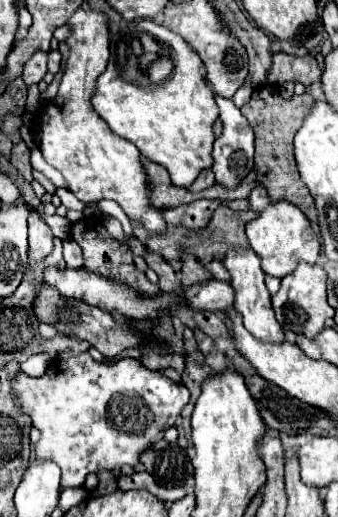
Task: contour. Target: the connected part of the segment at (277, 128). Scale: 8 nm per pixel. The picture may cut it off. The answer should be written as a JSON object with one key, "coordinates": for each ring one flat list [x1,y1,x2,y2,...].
{"coordinates":[[267,84,259,86,253,90,251,100,241,108,243,116,247,116,253,132,255,132,255,170,257,170,257,180,265,186,269,198,273,202,277,200,287,200,295,204,303,214,311,220,317,222,317,210,315,202,303,184,299,172,297,172,297,162,293,156,293,136,299,130,299,124,307,116,307,110,317,102,317,98,311,92,305,92,301,96,291,96,291,100,285,100,281,96,281,88,277,84]]}

